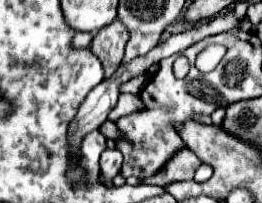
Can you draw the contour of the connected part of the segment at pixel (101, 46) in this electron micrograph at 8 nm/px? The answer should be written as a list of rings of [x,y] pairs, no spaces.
[[[114,20],[112,24],[102,28],[94,36],[90,50],[102,62],[104,78],[110,78],[116,72],[118,64],[122,62],[126,42],[128,42],[128,32],[126,32],[126,26],[120,20]]]

